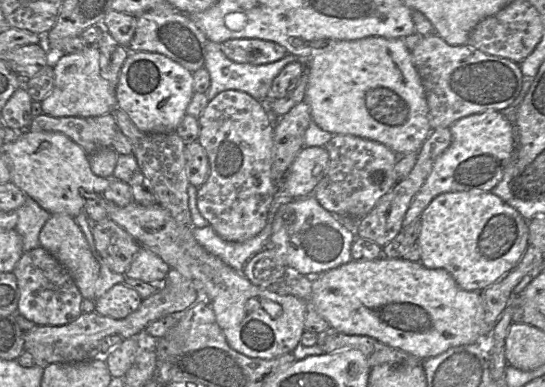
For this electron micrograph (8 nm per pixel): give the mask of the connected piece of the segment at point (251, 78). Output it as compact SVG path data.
M207 41L205 46L205 64L210 75L210 87L205 92L208 101L212 100L217 94L226 90L243 91L259 102L267 102L270 99L270 90L273 80L281 70L297 58L291 54L286 54L282 59L262 65L246 63L236 63L230 60L222 51L222 45L213 41Z

